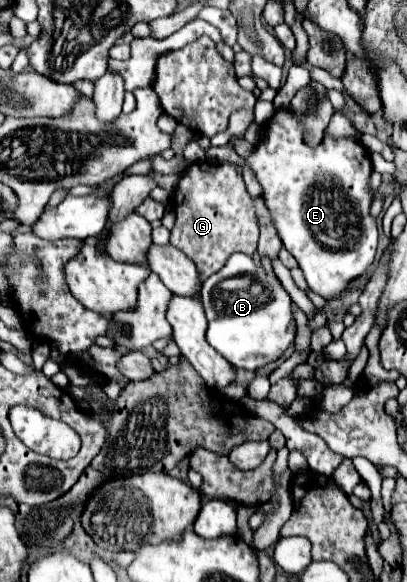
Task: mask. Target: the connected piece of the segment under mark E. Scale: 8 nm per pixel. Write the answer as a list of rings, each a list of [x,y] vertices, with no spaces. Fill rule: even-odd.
[[[288,110],[276,112],[274,118],[264,126],[264,136],[260,144],[256,144],[254,152],[246,158],[246,164],[254,170],[264,190],[264,202],[272,214],[282,244],[298,260],[310,290],[320,294],[324,300],[336,300],[348,290],[352,280],[368,272],[376,256],[378,230],[376,230],[376,220],[370,216],[372,192],[368,190],[372,164],[368,152],[358,140],[324,138],[320,146],[310,148],[302,140],[302,132],[304,128],[298,116],[294,116]]]

